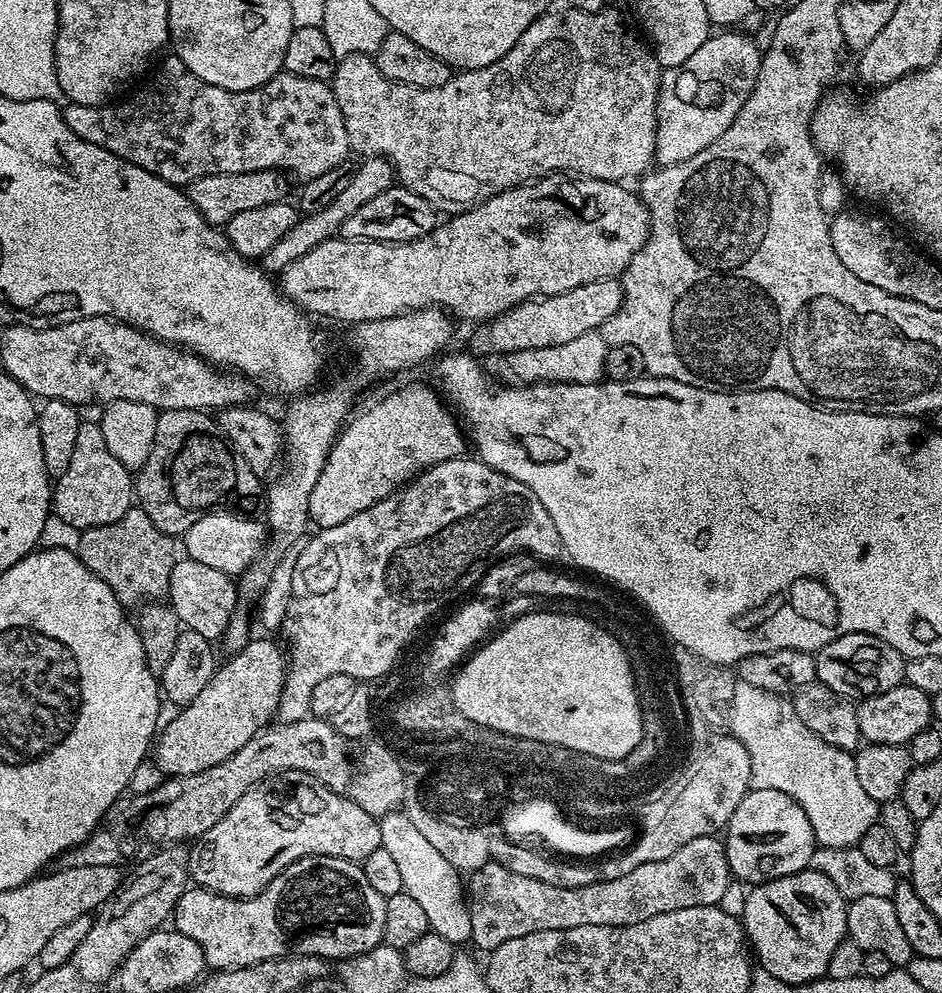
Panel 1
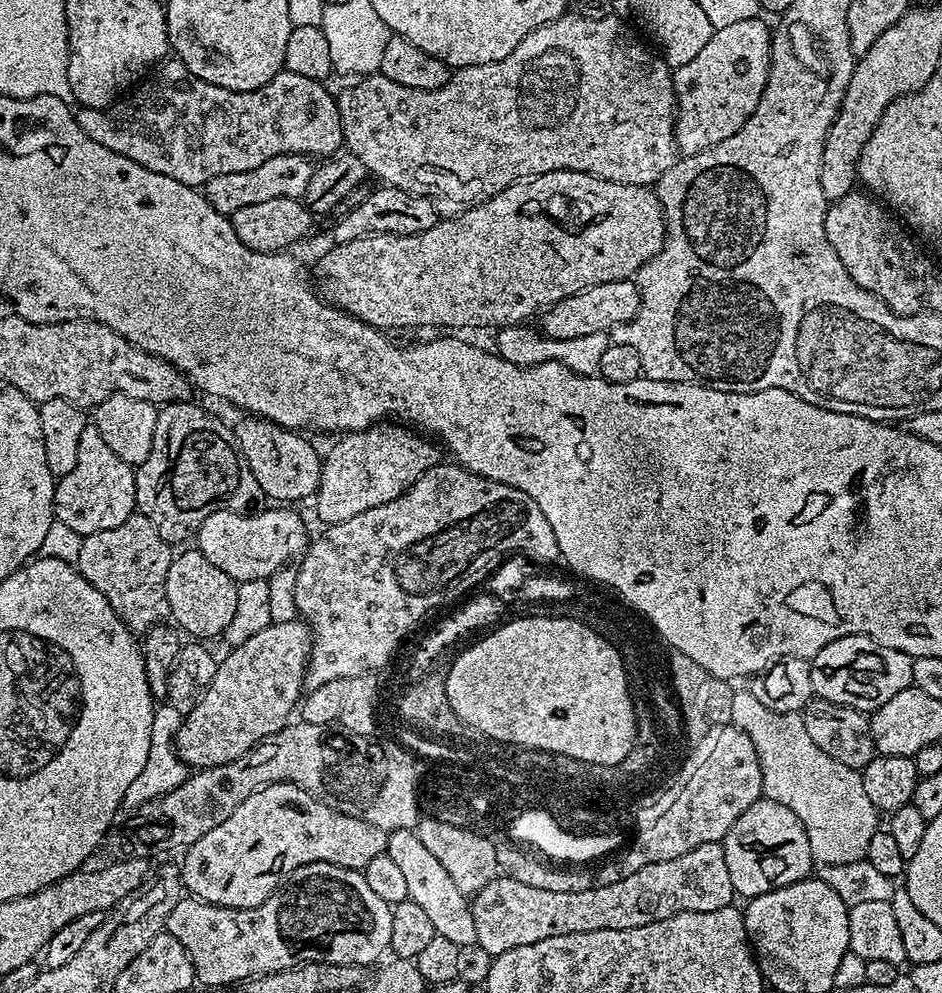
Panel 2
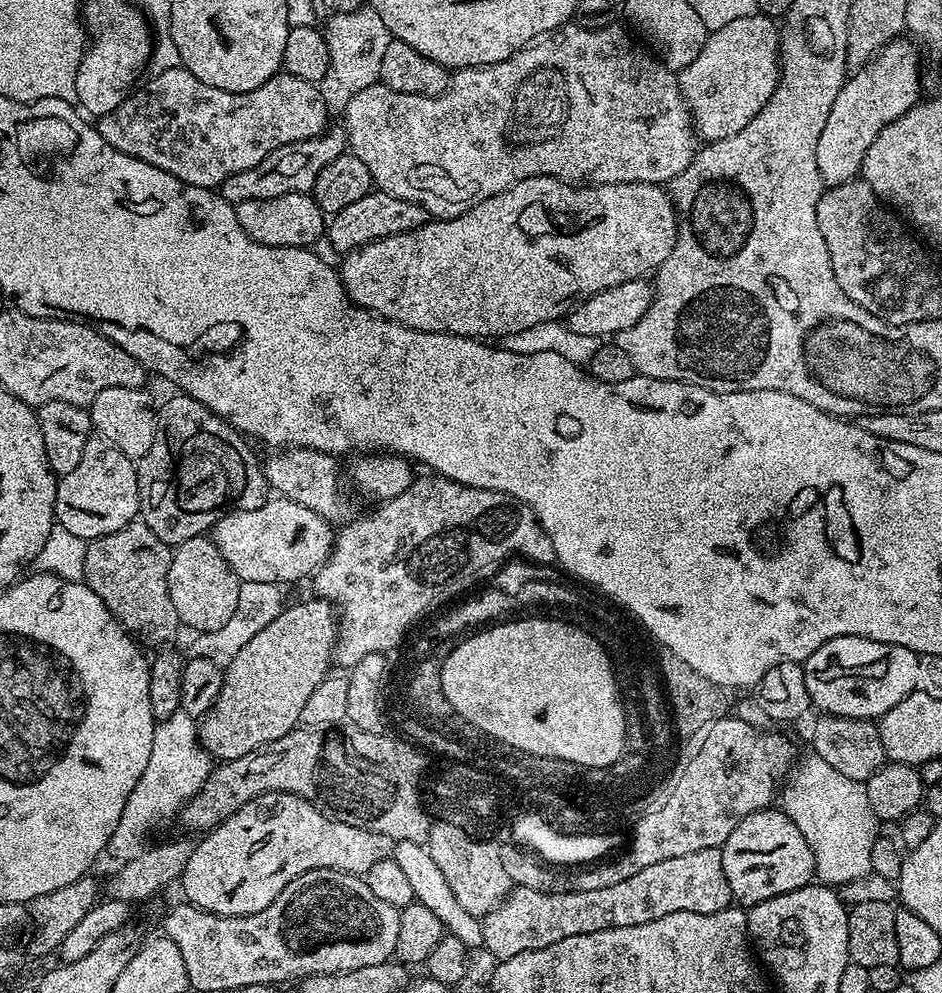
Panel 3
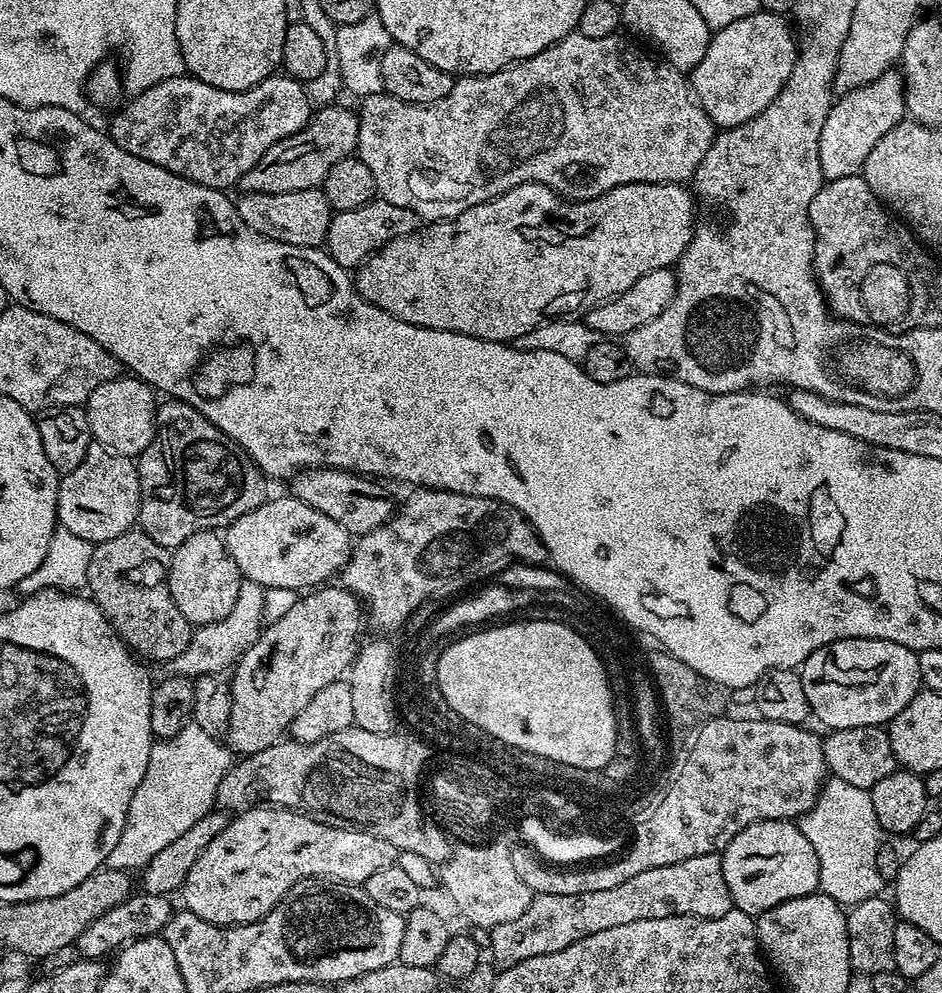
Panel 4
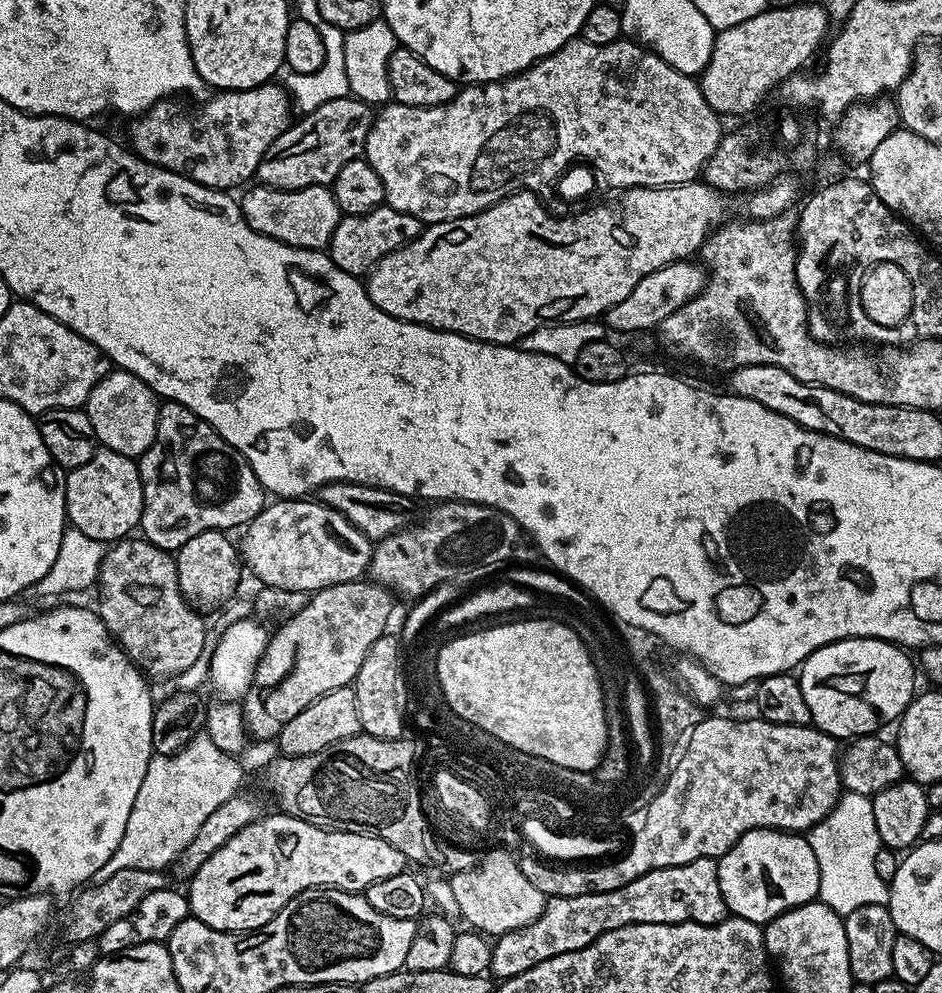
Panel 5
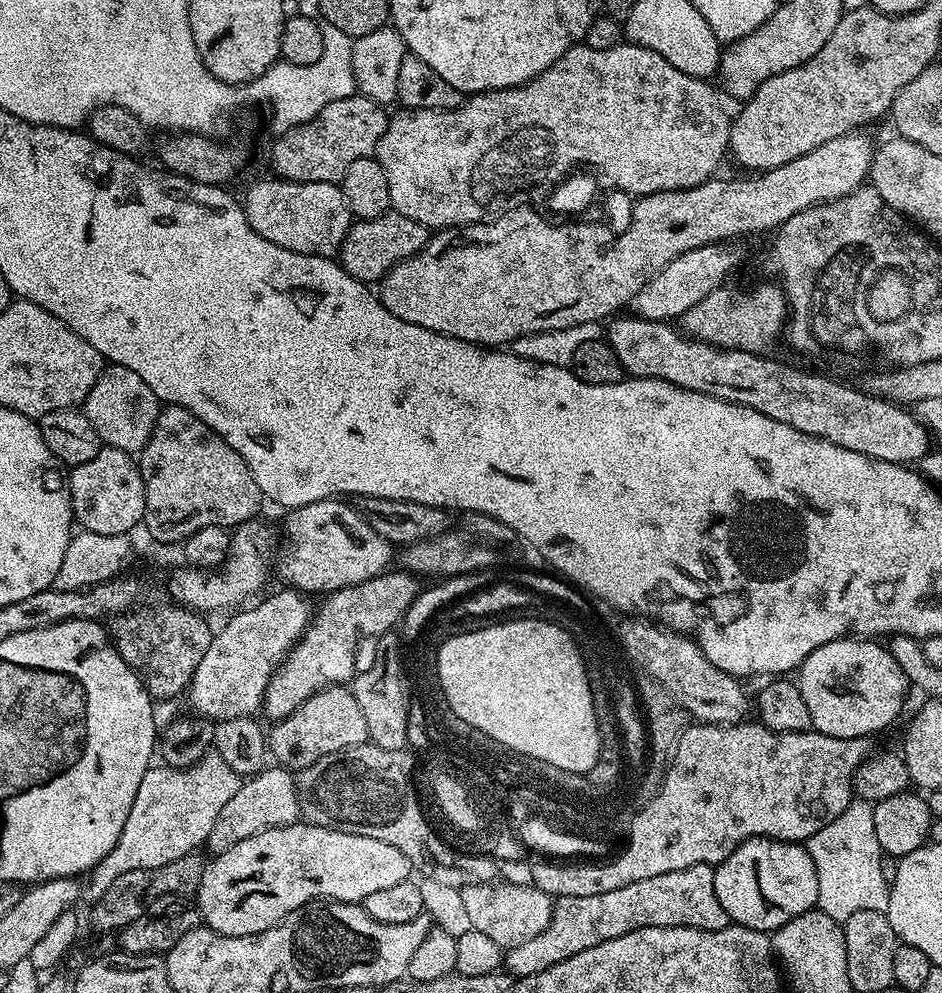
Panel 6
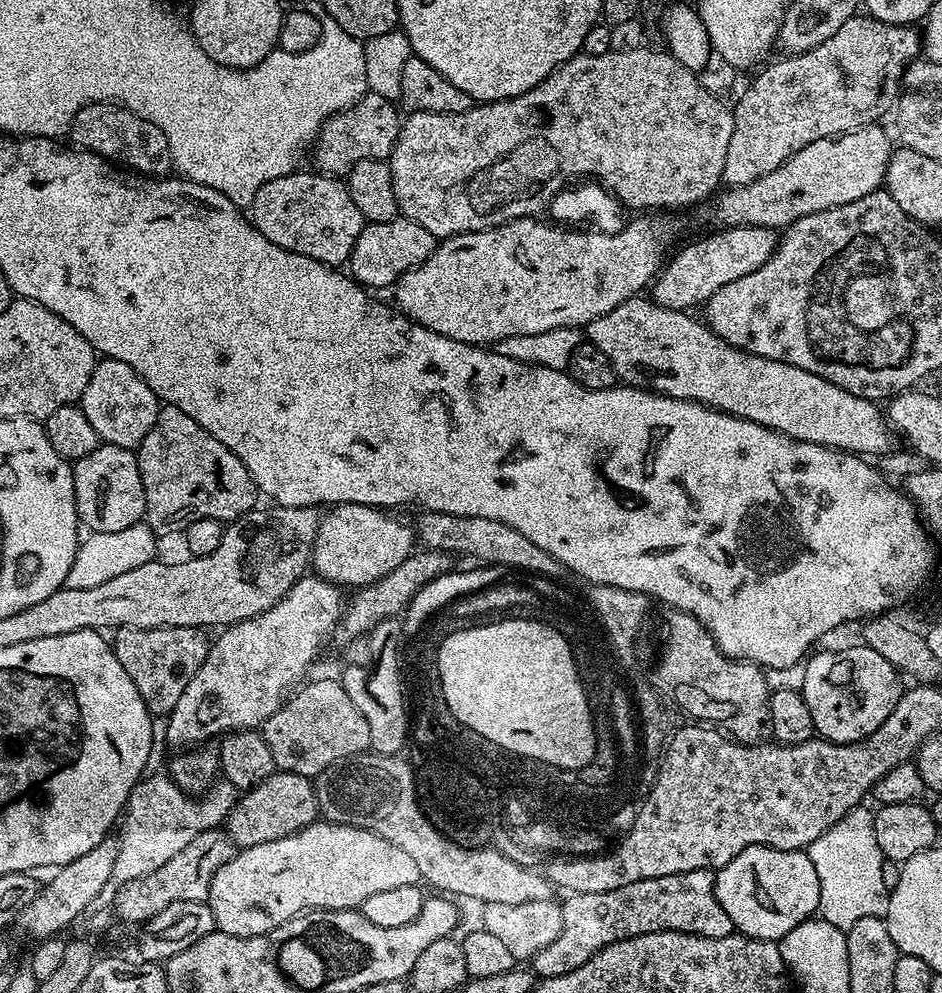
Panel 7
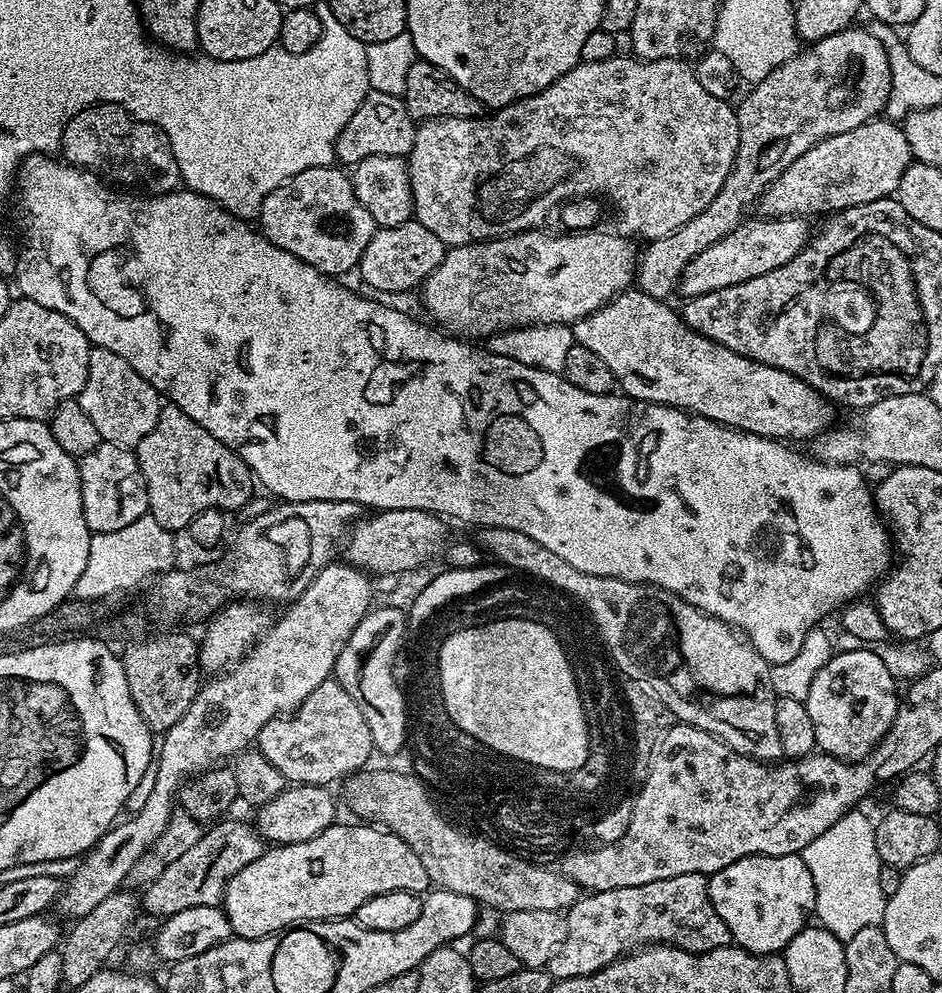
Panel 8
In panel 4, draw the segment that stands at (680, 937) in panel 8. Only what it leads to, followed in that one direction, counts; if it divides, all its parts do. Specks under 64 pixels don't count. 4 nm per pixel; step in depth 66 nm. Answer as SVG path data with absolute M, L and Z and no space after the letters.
M714 852L698 854L698 858L686 858L670 866L645 870L627 882L621 882L619 886L614 886L610 890L597 890L594 894L533 895L530 906L526 906L526 910L522 910L518 918L510 918L510 922L502 922L497 928L491 929L487 947L492 948L492 960L497 964L495 967L503 970L510 966L518 966L518 962L526 962L526 958L538 958L538 954L554 954L558 950L566 950L566 946L590 934L598 934L598 930L610 930L610 926L626 926L626 922L642 922L646 918L667 916L718 918L733 911L733 908L732 895L724 877L723 859Z

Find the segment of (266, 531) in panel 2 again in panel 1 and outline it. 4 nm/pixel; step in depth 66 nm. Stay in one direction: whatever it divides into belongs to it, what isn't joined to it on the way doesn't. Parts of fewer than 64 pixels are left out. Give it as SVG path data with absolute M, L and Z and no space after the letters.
M236 510L207 512L183 534L182 548L188 551L185 552L187 559L214 566L214 570L222 570L227 576L239 578L258 559L266 544L265 525L252 519L256 518L249 518Z

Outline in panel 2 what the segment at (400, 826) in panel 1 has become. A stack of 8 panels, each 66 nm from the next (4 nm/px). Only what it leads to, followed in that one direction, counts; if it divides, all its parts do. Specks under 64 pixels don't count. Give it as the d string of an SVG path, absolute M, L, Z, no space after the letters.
M411 828L389 832L387 853L390 858L394 858L394 863L404 876L408 899L418 902L418 906L426 910L437 936L450 938L450 942L454 942L454 946L461 950L468 950L468 947L471 949L476 943L476 935L469 897L458 890L458 886L454 886L454 878L446 874L442 862L438 862L438 858L434 858L434 854L422 846L422 838L418 838Z

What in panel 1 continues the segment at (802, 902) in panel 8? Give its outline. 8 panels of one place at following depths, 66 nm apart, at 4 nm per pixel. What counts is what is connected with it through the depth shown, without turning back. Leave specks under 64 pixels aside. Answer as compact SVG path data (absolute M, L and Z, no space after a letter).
M752 788L738 802L738 810L730 818L728 827L722 836L728 868L737 881L749 880L749 885L755 886L767 880L780 879L786 875L798 874L807 869L811 856L818 847L814 830L810 826L810 818L806 818L806 810L798 806L794 796L779 792L773 788Z

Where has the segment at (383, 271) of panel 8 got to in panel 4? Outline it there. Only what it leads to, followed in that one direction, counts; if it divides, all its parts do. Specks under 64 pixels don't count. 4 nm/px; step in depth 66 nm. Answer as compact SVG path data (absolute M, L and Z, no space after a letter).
M379 198L371 200L366 206L358 206L358 210L346 210L335 213L330 222L326 251L338 262L338 266L355 270L378 251L383 244L388 244L394 238L409 236L411 232L421 227L421 217L414 210L394 206L394 202L386 202Z

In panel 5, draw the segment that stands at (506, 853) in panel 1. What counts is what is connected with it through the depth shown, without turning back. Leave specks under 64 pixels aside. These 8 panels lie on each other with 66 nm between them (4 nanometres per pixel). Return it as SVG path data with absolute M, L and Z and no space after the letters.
M705 715L698 726L694 726L693 733L690 735L689 745L686 754L682 754L682 762L678 763L674 772L670 774L669 780L661 789L659 794L654 797L642 815L644 821L635 829L630 843L627 845L628 853L621 860L609 859L607 862L596 862L593 868L574 868L578 866L560 866L564 868L551 868L551 863L545 862L539 855L522 857L518 860L522 874L526 874L527 880L532 883L537 890L542 890L545 898L557 896L558 898L578 898L578 894L602 894L606 890L619 890L621 886L626 886L629 882L634 882L634 878L642 878L642 874L650 874L650 870L662 870L670 866L686 866L690 862L698 862L698 858L710 858L716 860L727 854L729 850L746 834L749 830L759 828L781 828L783 832L807 833L808 829L828 817L830 810L840 801L842 795L842 785L840 783L840 757L841 749L838 742L830 734L826 734L822 729L806 724L772 724L763 718L756 720L731 720L728 716Z

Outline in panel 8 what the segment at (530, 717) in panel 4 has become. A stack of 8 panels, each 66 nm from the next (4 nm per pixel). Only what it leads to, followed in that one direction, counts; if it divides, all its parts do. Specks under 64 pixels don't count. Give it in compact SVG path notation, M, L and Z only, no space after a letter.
M527 618L482 627L477 632L464 632L464 636L448 640L442 671L443 697L452 716L478 739L494 745L494 750L539 767L547 764L554 768L572 768L584 760L585 737L580 705L567 664L547 623L539 624L533 618Z

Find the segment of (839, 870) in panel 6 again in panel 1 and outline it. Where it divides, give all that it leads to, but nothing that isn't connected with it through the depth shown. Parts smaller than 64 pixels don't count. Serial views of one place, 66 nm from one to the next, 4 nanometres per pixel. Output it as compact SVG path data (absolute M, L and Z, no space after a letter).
M774 692L762 694L762 730L746 732L746 740L746 754L750 754L752 788L773 788L794 796L798 806L806 810L806 818L810 818L810 826L819 847L851 848L859 845L862 834L866 834L866 830L877 823L878 804L858 782L855 755L842 751L838 746L830 746L830 742L822 742L822 738L818 738L814 730L806 730L806 726L802 726L802 718L798 718L791 703L783 695Z

